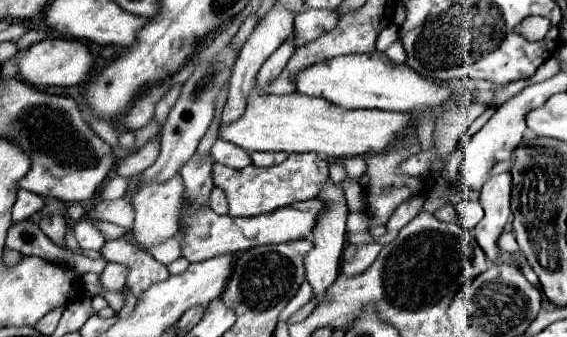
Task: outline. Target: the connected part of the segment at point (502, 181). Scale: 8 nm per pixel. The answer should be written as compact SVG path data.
M510 169L488 179L488 183L482 187L480 193L480 205L486 215L476 225L474 237L490 261L496 261L500 257L496 239L510 217L510 193L512 193Z

